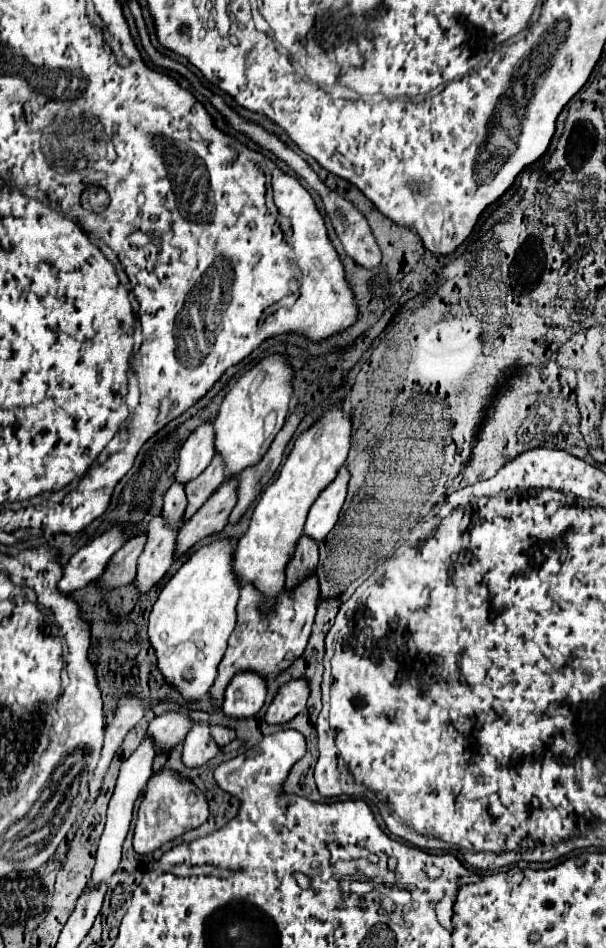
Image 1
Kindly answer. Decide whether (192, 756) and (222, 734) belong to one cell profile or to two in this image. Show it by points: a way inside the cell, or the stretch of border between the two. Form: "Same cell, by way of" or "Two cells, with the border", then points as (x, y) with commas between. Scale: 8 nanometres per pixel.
Two cells, with the border (213, 728), (211, 730), (211, 734), (213, 735), (215, 742), (217, 742), (217, 744), (219, 745), (219, 748), (222, 750)

